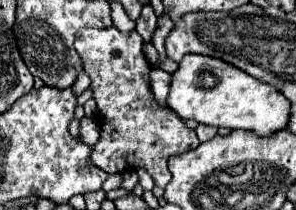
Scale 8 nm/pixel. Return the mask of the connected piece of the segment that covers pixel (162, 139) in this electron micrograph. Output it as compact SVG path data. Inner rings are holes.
M108 27L82 29L76 33L74 49L82 59L84 71L92 79L90 87L100 121L100 139L92 147L90 161L108 175L142 167L158 187L166 187L170 181L168 157L194 149L198 145L198 137L174 111L154 101L148 87L150 65L142 47L144 39L136 31L120 33L116 27Z

